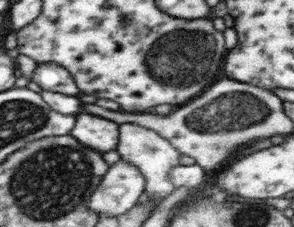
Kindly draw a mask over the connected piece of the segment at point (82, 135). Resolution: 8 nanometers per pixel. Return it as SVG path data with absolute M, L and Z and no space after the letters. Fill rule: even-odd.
M80 113L76 117L76 127L71 129L72 135L76 135L80 143L100 153L106 153L116 147L116 143L119 143L118 131L116 123L88 113Z

